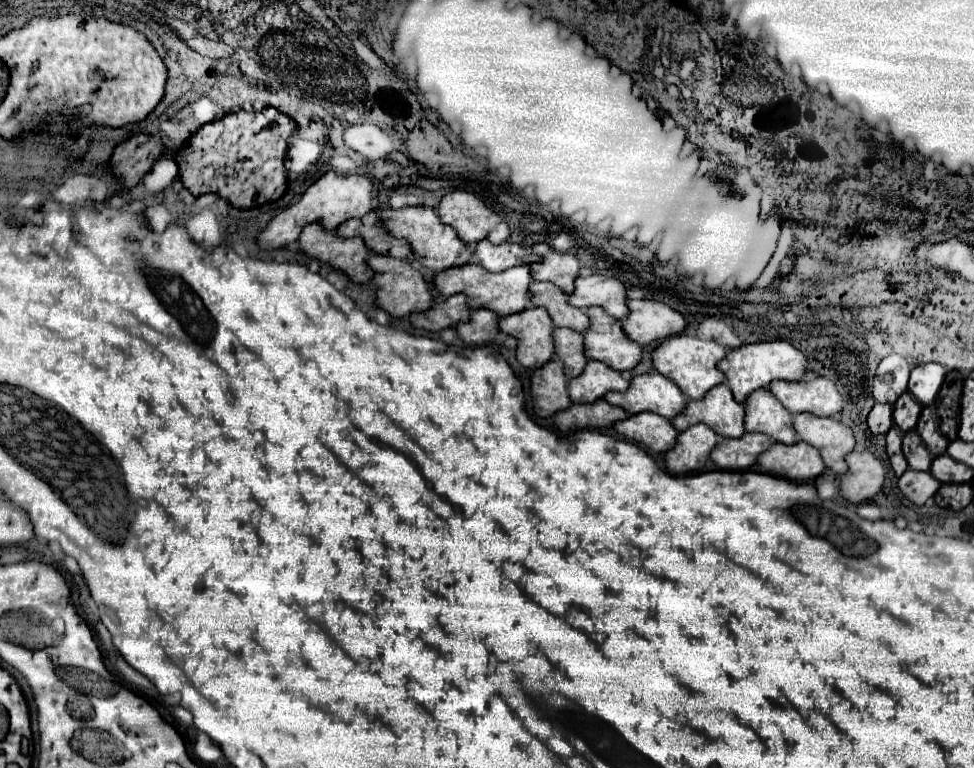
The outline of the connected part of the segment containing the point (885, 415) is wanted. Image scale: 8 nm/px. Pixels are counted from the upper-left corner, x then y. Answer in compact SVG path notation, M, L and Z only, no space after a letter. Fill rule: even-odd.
M877 403L871 413L867 415L867 425L869 425L869 431L873 435L879 435L879 433L887 433L891 429L891 405L889 403Z

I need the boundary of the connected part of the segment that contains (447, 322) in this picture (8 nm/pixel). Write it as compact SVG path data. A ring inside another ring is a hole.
M451 295L443 303L433 305L429 311L411 315L411 323L427 331L441 331L467 319L469 319L469 307L465 303L465 295Z

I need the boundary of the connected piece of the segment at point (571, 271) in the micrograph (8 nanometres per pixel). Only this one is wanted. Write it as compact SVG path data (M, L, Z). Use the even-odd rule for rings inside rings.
M535 243L533 253L541 257L541 261L531 263L531 277L535 281L549 281L557 285L561 291L571 293L573 291L573 281L579 273L579 263L575 261L573 255L567 253L557 253L545 243Z

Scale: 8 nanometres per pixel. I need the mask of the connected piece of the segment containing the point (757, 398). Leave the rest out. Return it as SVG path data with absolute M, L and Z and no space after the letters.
M753 391L745 399L745 431L757 431L769 435L773 441L791 445L797 441L791 427L793 415L767 391Z

